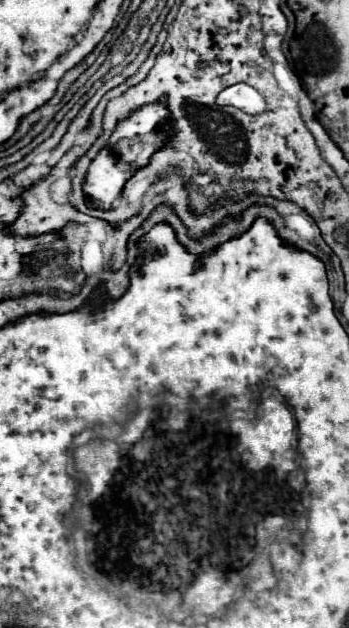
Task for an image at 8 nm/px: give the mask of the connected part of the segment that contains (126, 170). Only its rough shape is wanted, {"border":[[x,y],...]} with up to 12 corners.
{"border":[[101,149],[83,185],[93,207],[119,199],[133,167]]}

